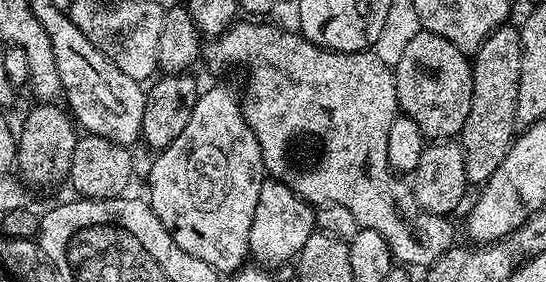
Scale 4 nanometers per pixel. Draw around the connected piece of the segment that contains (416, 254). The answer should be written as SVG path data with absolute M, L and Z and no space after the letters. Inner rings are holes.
M236 22L227 29L226 32L214 41L215 56L219 60L224 60L227 64L244 64L247 67L247 93L242 93L241 103L243 106L243 117L245 122L253 130L257 142L261 146L263 155L263 167L266 175L273 180L281 181L289 190L293 190L302 200L306 200L312 206L322 206L325 204L336 204L346 206L353 213L353 218L357 218L360 228L377 230L381 238L391 248L392 257L400 265L423 264L430 266L436 260L441 259L456 243L455 228L446 216L434 216L423 211L419 207L415 192L411 189L410 183L402 175L392 171L389 158L386 157L388 149L389 128L393 125L396 116L400 115L399 99L397 98L397 86L395 85L395 73L390 63L386 64L375 50L366 52L330 52L327 48L319 48L313 42L306 40L298 31L282 32L279 28L274 28L271 24L242 24Z

